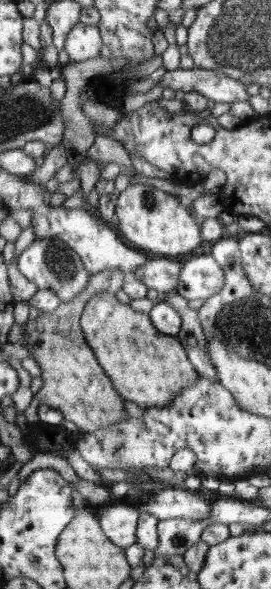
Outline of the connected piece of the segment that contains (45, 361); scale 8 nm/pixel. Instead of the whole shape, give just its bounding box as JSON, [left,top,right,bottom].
[22,268,129,433]

